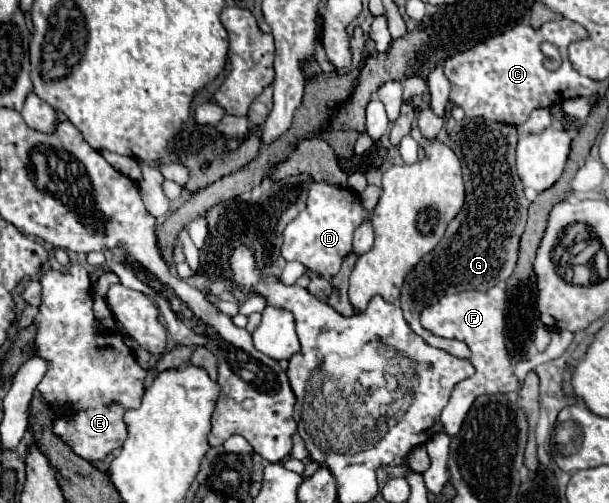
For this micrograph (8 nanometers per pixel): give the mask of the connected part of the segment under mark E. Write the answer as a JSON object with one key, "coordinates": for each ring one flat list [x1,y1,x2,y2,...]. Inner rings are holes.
{"coordinates":[[71,263,65,271,45,269,39,281,43,289,41,289,39,313,33,319,33,325,37,327,35,355,45,359,49,363,49,369,45,377,41,379,41,383,37,385,37,391,41,393,43,403,55,411,53,433,57,433,57,437,61,437,61,441,65,441,73,449,73,453,77,453,85,461,105,459,109,453,123,447,125,443,127,429,125,429,123,415,125,411,141,405,141,393,145,391,143,381,147,371,139,367,133,349,125,345,125,339,121,333,99,331,93,317,91,281,83,265],[63,407,69,407,69,413,65,413]]}

